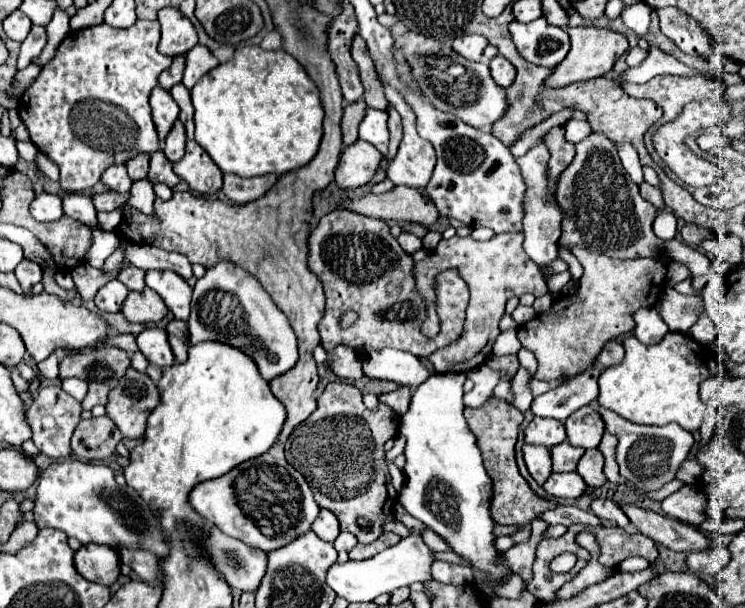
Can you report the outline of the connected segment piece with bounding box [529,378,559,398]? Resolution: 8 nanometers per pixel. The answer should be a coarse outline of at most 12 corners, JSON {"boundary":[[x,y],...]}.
{"boundary":[[535,378],[529,380],[533,396],[541,396],[555,388],[559,382],[541,382]]}

